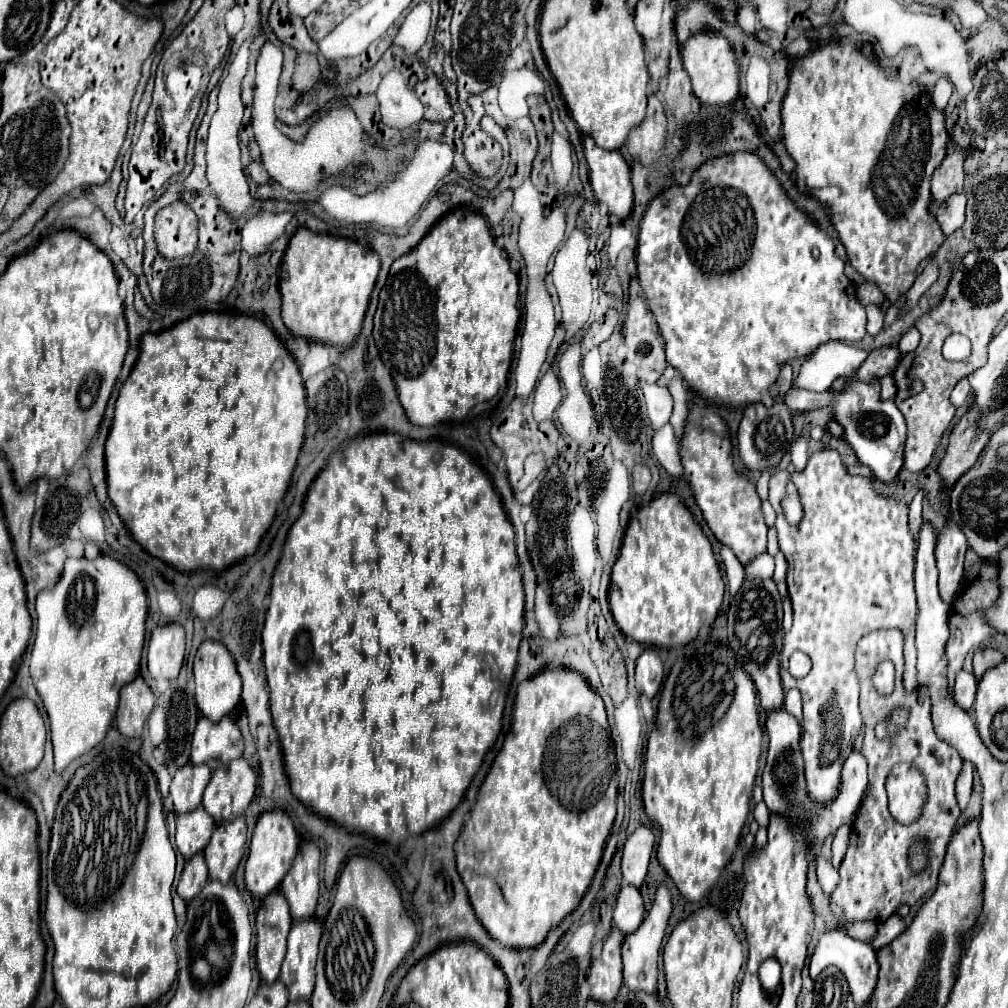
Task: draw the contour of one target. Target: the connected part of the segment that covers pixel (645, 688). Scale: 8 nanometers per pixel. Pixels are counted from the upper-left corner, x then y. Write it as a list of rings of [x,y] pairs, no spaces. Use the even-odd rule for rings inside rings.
[[[646,648],[636,662],[636,688],[640,694],[654,698],[662,686],[664,668],[654,648]]]

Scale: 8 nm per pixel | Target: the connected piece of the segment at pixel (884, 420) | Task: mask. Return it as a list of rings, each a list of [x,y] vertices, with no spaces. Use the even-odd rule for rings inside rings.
[[[850,380],[844,384],[840,392],[826,392],[826,394],[814,394],[812,390],[804,388],[790,388],[784,396],[784,402],[792,412],[800,410],[816,410],[816,408],[834,408],[834,418],[844,426],[844,438],[854,448],[860,464],[868,466],[876,480],[890,484],[896,480],[902,464],[904,464],[904,440],[906,440],[906,422],[902,412],[896,408],[894,402],[880,398],[880,384],[872,382],[860,382]]]

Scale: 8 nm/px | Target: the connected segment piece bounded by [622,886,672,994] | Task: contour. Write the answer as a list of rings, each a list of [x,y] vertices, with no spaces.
[[[658,886],[656,898],[652,904],[652,910],[646,914],[644,922],[634,934],[628,934],[622,944],[622,960],[624,960],[624,986],[632,992],[656,992],[656,982],[658,982],[658,958],[668,926],[668,918],[672,912],[672,902],[670,902],[670,892],[666,886]]]

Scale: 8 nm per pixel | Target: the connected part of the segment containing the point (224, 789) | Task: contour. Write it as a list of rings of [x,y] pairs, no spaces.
[[[244,758],[232,760],[218,768],[206,786],[202,806],[216,824],[232,822],[250,806],[258,786],[256,772]]]

